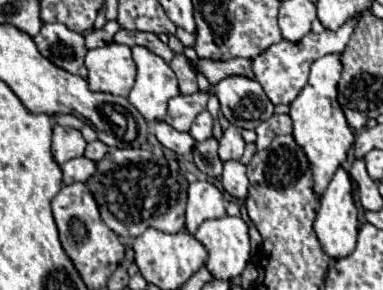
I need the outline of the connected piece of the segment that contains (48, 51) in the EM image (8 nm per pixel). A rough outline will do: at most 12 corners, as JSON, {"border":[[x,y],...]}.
{"border":[[43,24],[33,42],[55,66],[87,78],[83,34]]}

